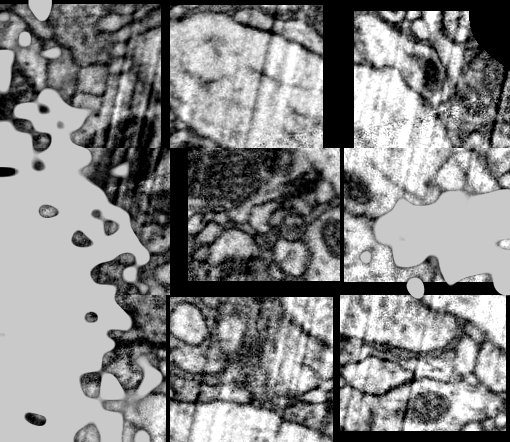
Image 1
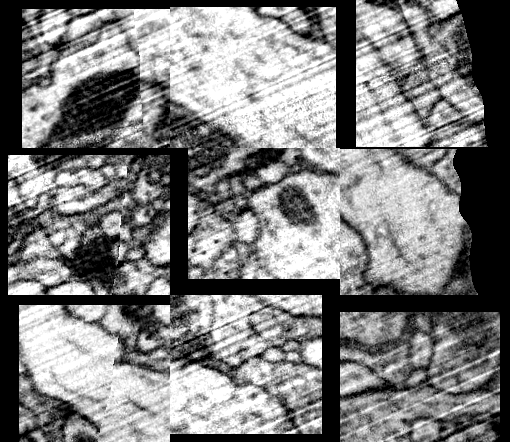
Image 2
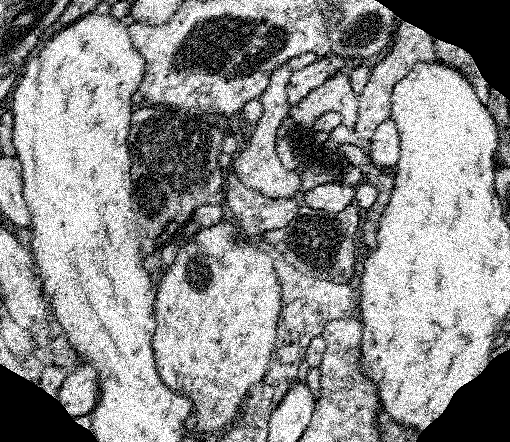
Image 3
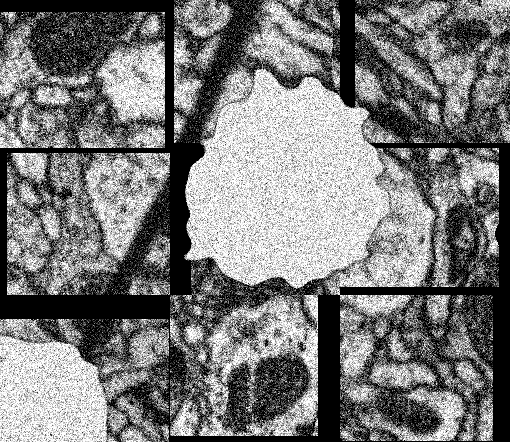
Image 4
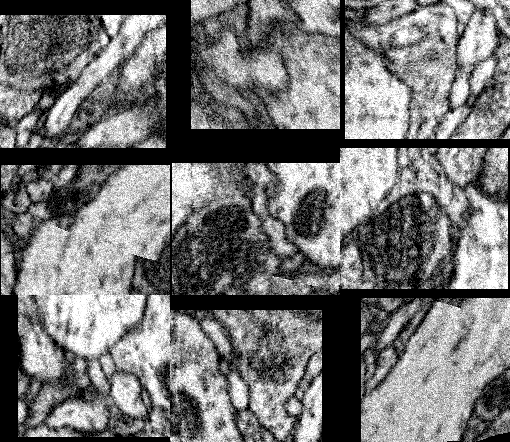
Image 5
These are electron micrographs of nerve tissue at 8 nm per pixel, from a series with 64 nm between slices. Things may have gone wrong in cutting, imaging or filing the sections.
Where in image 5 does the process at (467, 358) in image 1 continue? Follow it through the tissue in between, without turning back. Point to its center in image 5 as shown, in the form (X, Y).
(389, 11)

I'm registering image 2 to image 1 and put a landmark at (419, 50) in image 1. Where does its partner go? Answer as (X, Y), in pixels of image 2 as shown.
(385, 10)

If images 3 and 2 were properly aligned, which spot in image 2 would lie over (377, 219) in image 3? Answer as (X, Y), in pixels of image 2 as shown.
(162, 361)

